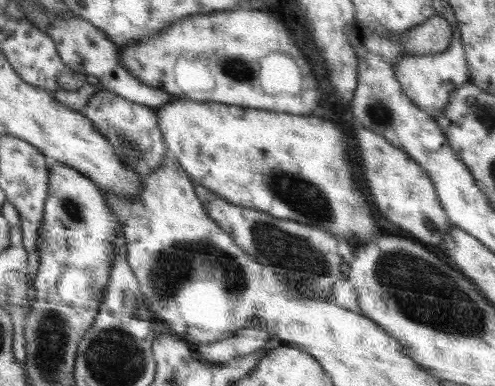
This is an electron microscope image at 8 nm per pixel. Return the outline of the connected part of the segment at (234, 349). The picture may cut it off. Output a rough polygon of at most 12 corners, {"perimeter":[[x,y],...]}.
{"perimeter":[[263,322],[235,336],[192,347],[197,359],[222,365],[267,346]]}

